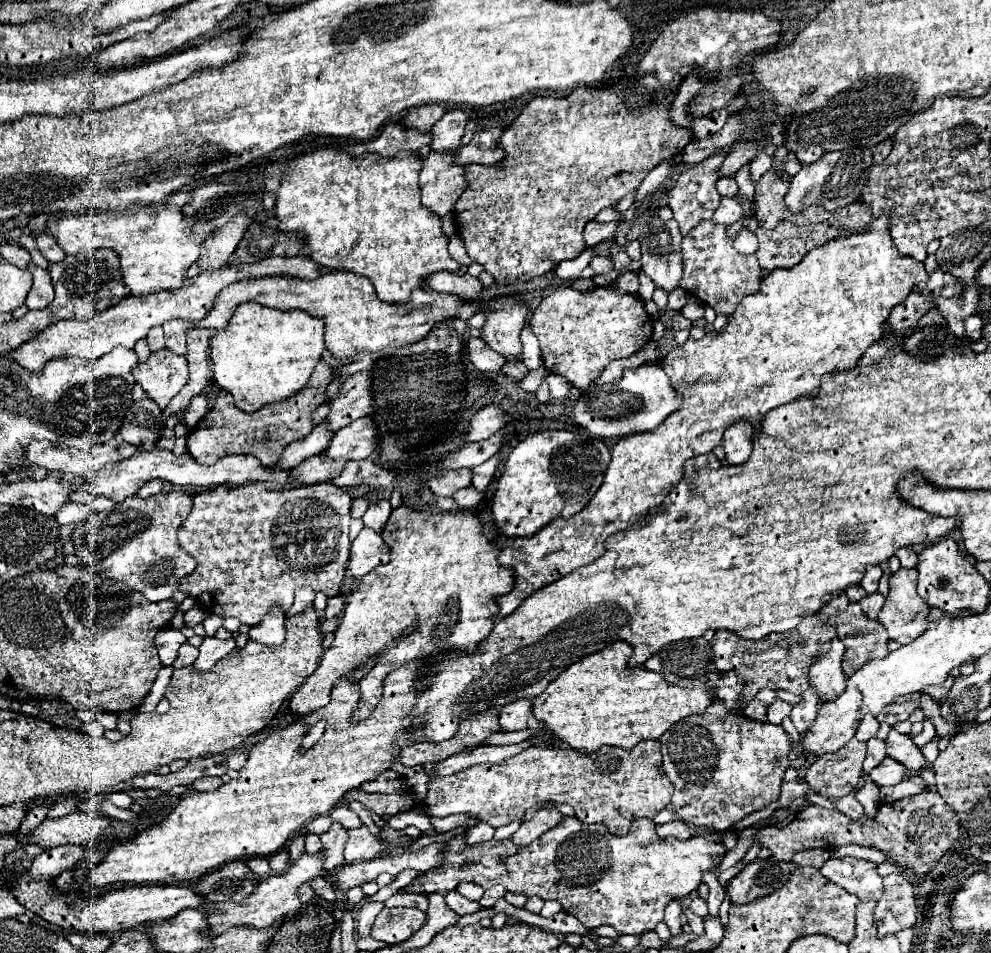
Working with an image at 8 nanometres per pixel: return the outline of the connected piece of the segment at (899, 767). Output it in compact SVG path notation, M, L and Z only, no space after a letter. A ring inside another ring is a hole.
M889 756L883 760L883 764L879 764L877 768L873 768L873 772L869 774L869 778L877 784L877 786L893 786L899 784L905 778L907 770L903 768L903 764L899 764L897 760L891 760Z

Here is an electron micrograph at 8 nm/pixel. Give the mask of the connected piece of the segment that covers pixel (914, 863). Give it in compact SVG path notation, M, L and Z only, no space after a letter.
M929 790L917 796L901 798L891 804L881 804L877 808L875 818L863 814L861 818L853 820L847 814L837 810L827 810L823 806L807 806L795 814L789 824L767 824L755 828L751 844L765 846L777 860L791 860L795 852L811 850L811 848L825 848L833 850L843 844L859 844L859 846L873 846L881 850L889 862L897 868L905 870L907 874L927 874L931 872L939 858L953 846L959 836L959 822L953 809L939 796L939 792Z

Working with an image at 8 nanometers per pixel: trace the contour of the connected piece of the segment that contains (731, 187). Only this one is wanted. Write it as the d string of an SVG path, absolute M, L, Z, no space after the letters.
M719 178L717 180L717 192L721 196L737 196L737 184L733 178Z

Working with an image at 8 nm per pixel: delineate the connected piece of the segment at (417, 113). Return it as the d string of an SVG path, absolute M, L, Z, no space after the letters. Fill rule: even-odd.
M431 104L431 108L415 108L415 110L411 110L411 112L403 118L401 124L403 124L407 130L431 132L431 128L435 126L435 122L439 122L443 114L445 114L445 108L443 108L443 106L435 108L435 104Z

